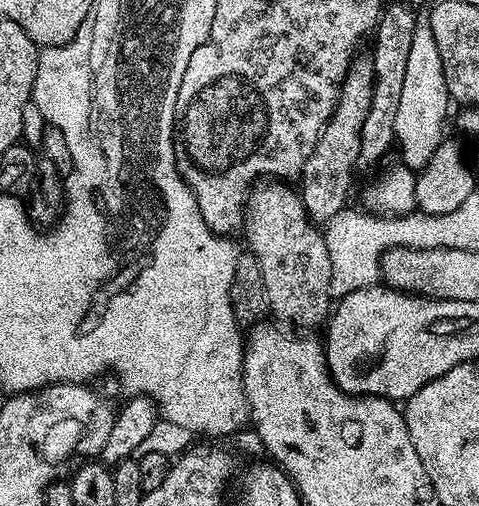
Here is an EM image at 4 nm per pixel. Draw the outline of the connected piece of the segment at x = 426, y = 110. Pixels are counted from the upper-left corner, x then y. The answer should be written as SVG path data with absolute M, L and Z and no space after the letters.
M415 20L412 47L408 50L408 67L404 70L404 88L400 91L400 108L396 110L394 140L397 148L402 148L401 164L415 171L425 168L444 140L442 128L446 125L446 112L450 108L450 89L444 79L444 63L440 63L436 35L432 35L430 25L422 25Z

